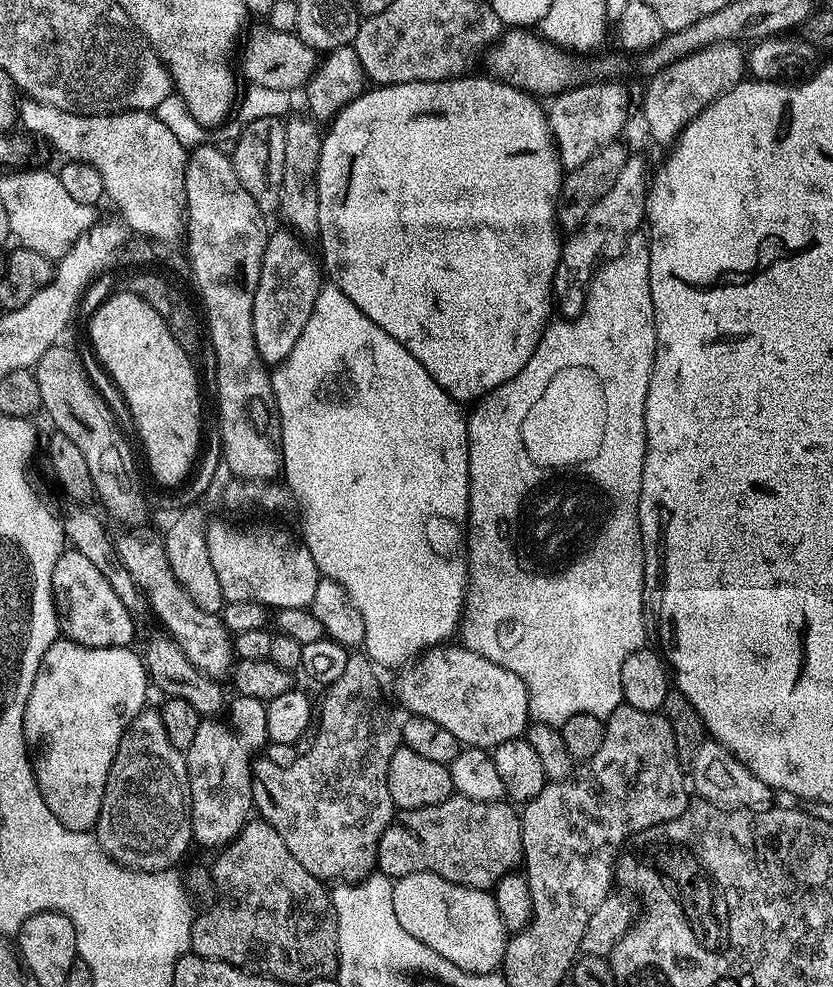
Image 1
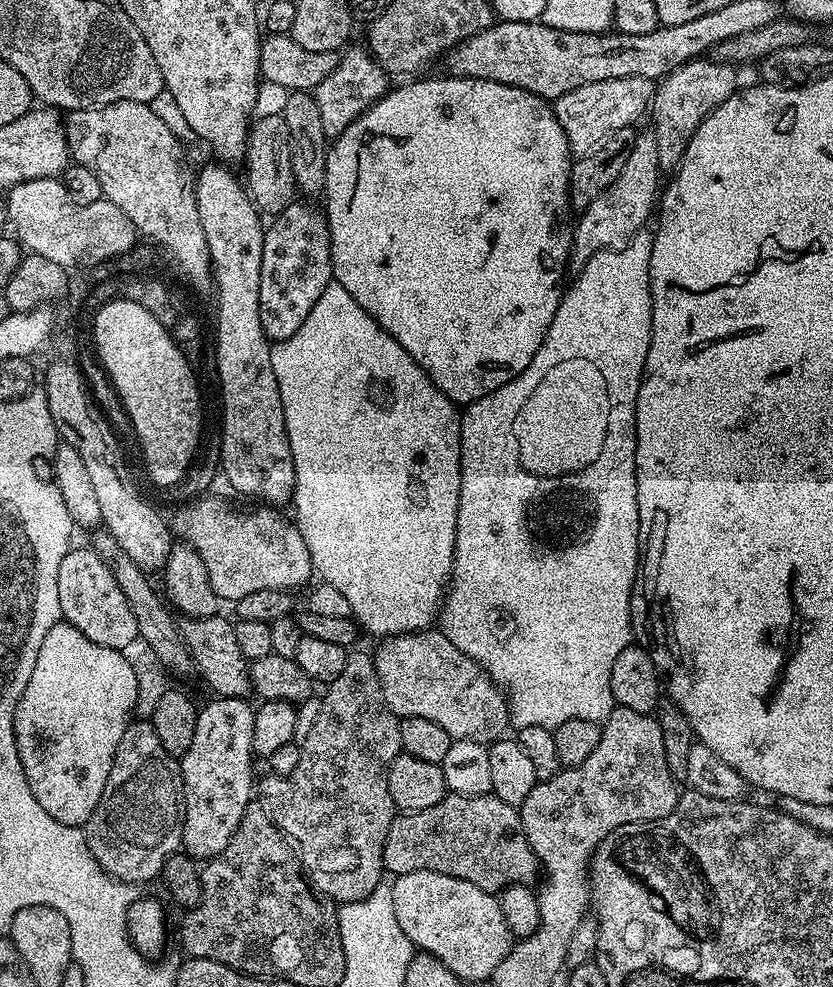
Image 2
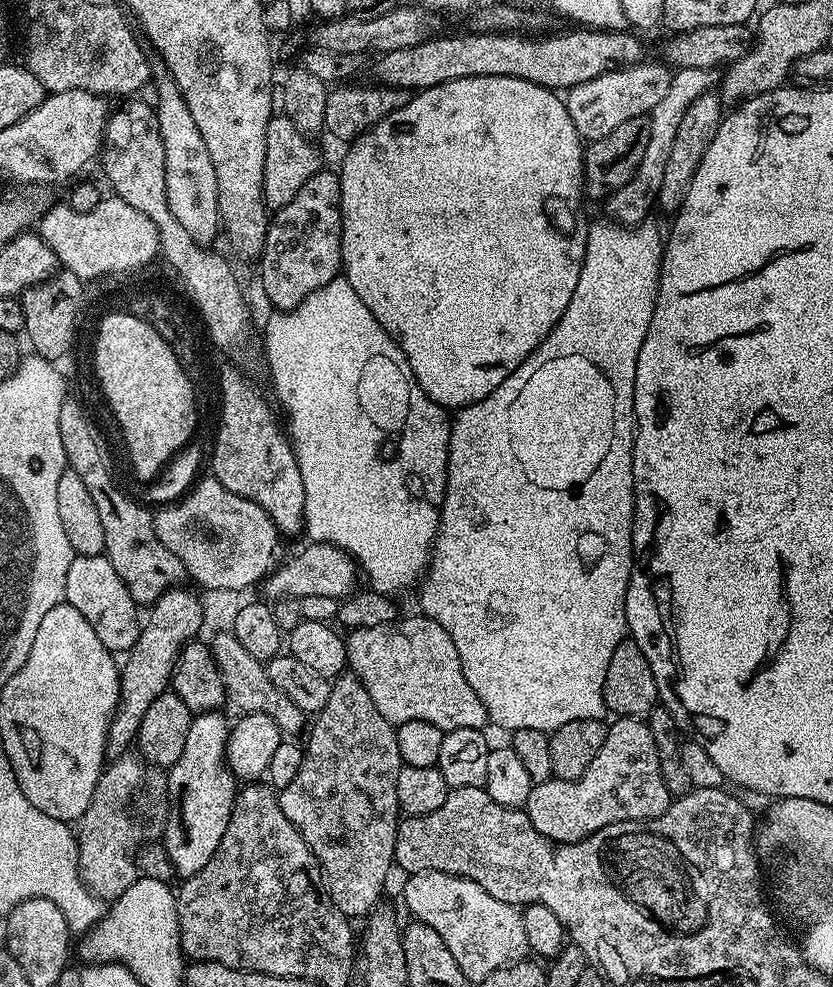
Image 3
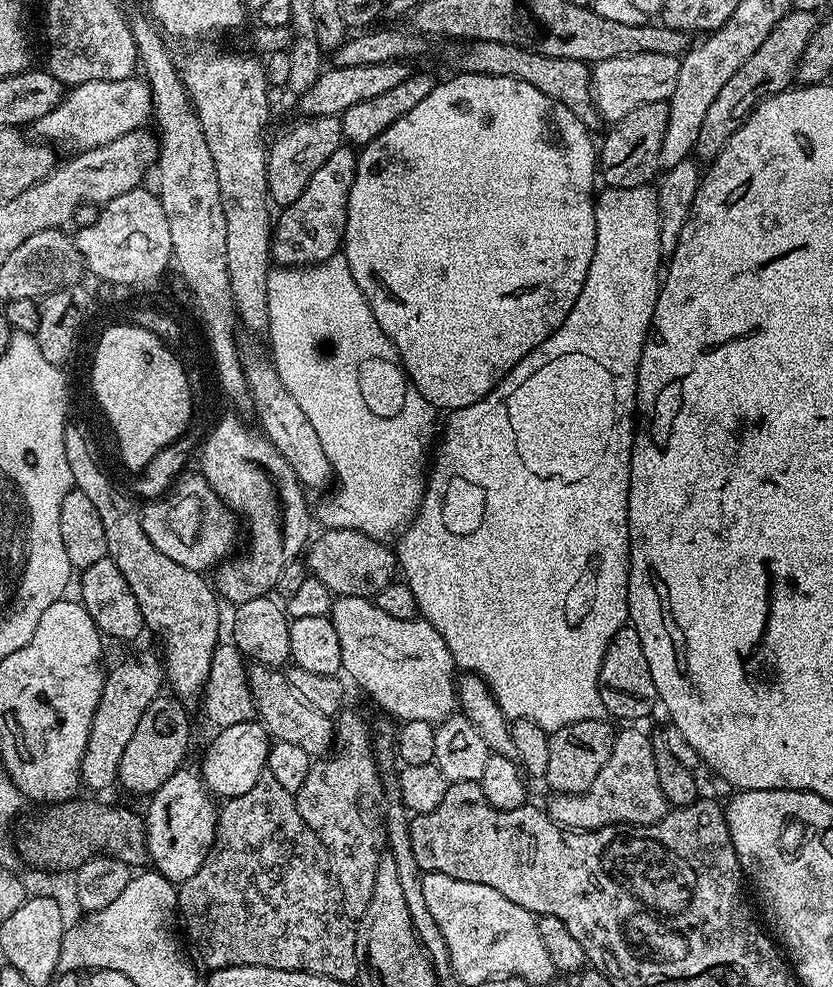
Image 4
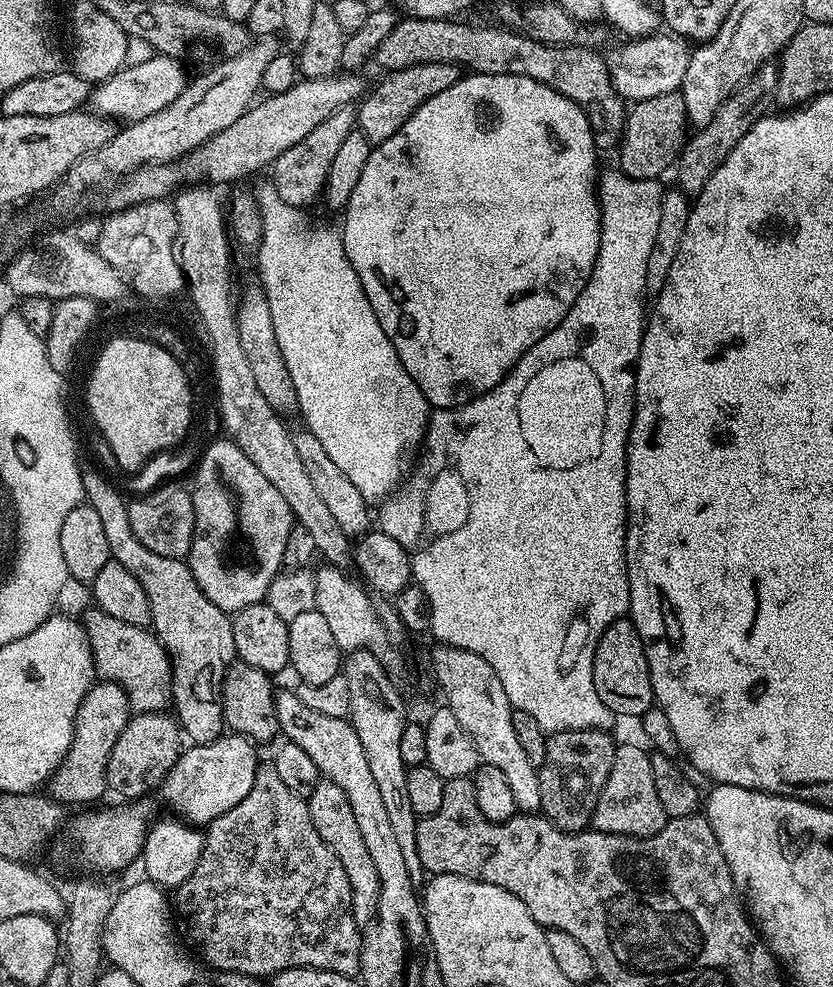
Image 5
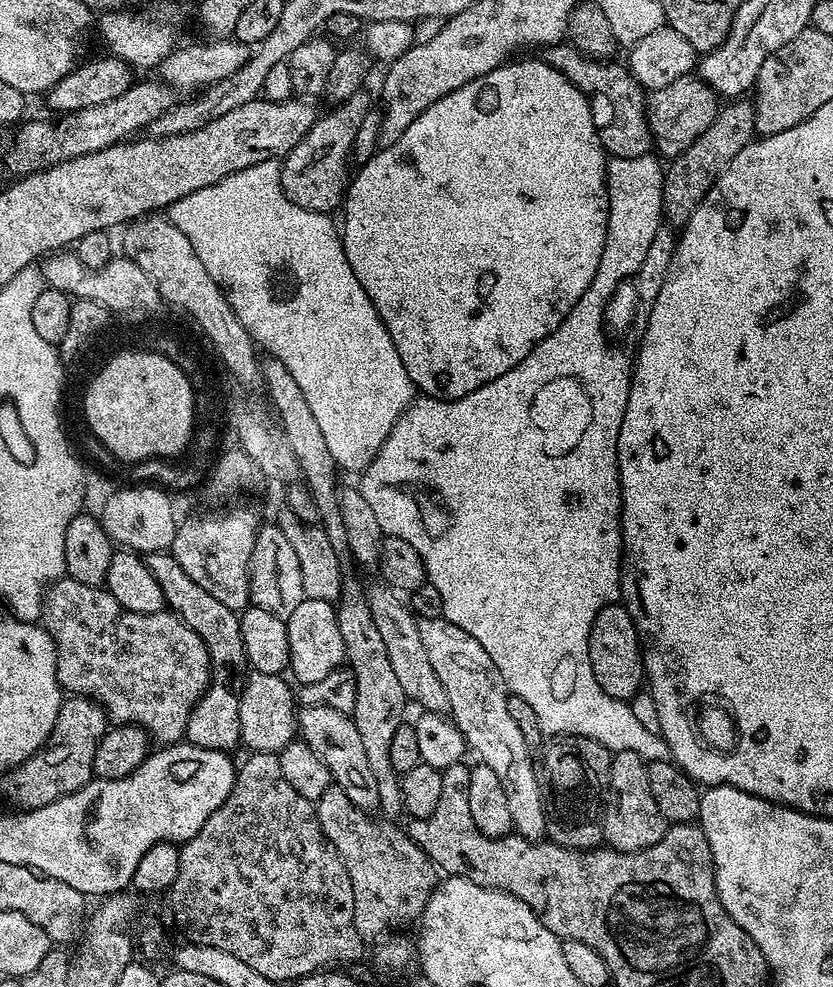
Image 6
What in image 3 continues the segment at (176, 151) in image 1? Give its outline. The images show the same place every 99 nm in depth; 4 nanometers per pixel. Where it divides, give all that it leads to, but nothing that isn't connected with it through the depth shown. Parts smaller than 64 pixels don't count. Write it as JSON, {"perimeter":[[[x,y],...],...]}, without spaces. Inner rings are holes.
{"perimeter":[[[137,98],[125,99],[121,104],[124,105],[117,112],[115,109],[108,117],[102,145],[104,176],[112,187],[111,191],[121,200],[130,202],[134,210],[142,210],[142,214],[146,214],[146,218],[154,222],[156,229],[163,229],[168,257],[175,261],[191,296],[195,297],[196,303],[203,308],[213,336],[224,348],[228,348],[228,351],[242,352],[244,347],[252,344],[252,312],[244,301],[244,292],[236,281],[236,272],[228,265],[226,257],[211,252],[211,247],[195,241],[177,218],[174,218],[170,206],[167,205],[165,151],[162,134],[159,133],[156,109],[144,105]]]}

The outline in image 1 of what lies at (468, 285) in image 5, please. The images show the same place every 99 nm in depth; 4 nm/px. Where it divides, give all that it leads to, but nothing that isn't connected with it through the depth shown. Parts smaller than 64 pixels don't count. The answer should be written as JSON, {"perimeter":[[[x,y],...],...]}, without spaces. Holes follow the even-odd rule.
{"perimeter":[[[483,74],[484,76],[476,75],[460,76],[457,80],[431,80],[430,82],[406,82],[405,84],[385,84],[369,87],[363,94],[354,98],[332,117],[327,125],[327,128],[329,127],[328,132],[326,128],[323,133],[322,150],[318,158],[318,226],[320,227],[318,245],[320,244],[320,252],[324,255],[322,268],[327,279],[336,284],[338,290],[342,290],[342,294],[346,294],[346,298],[350,298],[350,302],[354,302],[354,306],[358,306],[358,310],[362,310],[362,314],[366,314],[366,318],[370,318],[370,322],[382,326],[382,330],[386,330],[386,334],[390,334],[390,338],[402,342],[402,346],[406,346],[406,350],[410,354],[414,354],[414,358],[418,358],[418,362],[422,362],[422,366],[426,366],[426,370],[432,375],[434,382],[438,382],[438,386],[442,386],[442,390],[446,390],[446,394],[450,394],[453,400],[461,402],[467,402],[467,400],[475,402],[481,396],[493,392],[498,386],[502,386],[502,382],[514,380],[516,372],[522,370],[522,366],[526,366],[526,362],[530,362],[530,354],[534,354],[544,329],[550,323],[547,316],[548,311],[553,311],[554,308],[552,283],[554,282],[556,269],[560,267],[560,250],[562,247],[562,236],[558,231],[556,222],[556,202],[560,199],[560,187],[564,185],[566,175],[565,169],[560,167],[560,156],[556,153],[556,142],[552,139],[545,105],[531,92],[523,92],[520,88],[503,84],[501,80],[488,74]]]}

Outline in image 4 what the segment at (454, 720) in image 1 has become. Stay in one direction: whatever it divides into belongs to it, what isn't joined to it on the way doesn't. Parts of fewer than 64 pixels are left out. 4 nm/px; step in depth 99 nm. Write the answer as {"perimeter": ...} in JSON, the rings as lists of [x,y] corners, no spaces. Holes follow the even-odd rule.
{"perimeter":[[[338,596],[333,599],[332,611],[330,619],[334,630],[338,630],[338,646],[342,646],[342,662],[341,669],[346,673],[347,679],[357,684],[378,707],[384,712],[389,712],[392,716],[397,716],[397,721],[405,720],[421,720],[422,722],[430,722],[435,725],[441,720],[447,720],[449,716],[457,711],[458,701],[456,698],[456,680],[452,676],[452,668],[454,669],[454,661],[452,659],[452,651],[446,646],[446,642],[442,638],[442,634],[438,634],[438,630],[434,630],[434,626],[430,626],[430,622],[423,618],[415,620],[403,620],[402,618],[390,618],[390,614],[386,614],[386,610],[382,610],[367,596]]]}

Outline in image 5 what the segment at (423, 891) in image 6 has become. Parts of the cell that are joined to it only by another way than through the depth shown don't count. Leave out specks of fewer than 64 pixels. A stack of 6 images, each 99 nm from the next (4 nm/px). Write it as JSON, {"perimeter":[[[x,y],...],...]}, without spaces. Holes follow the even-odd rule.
{"perimeter":[[[321,779],[307,801],[314,830],[318,830],[322,842],[326,842],[338,862],[342,862],[342,870],[346,870],[346,878],[352,887],[352,913],[356,923],[366,926],[376,913],[380,883],[374,862],[370,862],[370,854],[366,854],[366,842],[362,842],[362,834],[358,834],[358,822],[354,822],[354,814],[346,802],[346,794],[342,794],[342,790],[334,786],[334,782]]]}

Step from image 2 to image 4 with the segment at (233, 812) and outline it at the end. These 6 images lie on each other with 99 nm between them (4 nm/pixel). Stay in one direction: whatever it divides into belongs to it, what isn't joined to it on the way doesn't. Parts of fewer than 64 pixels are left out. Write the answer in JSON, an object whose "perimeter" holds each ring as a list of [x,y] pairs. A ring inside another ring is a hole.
{"perimeter":[[[182,766],[158,791],[153,792],[148,804],[146,815],[146,842],[148,843],[148,859],[151,867],[165,877],[172,885],[184,884],[206,862],[212,843],[216,837],[217,805],[209,795],[200,779],[199,771]]]}

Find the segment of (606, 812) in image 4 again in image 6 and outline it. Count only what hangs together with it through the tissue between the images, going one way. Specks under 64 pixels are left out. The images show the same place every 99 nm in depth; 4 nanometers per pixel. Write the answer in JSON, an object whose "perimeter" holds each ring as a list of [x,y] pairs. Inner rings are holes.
{"perimeter":[[[617,752],[613,755],[612,765],[608,767],[608,782],[606,785],[606,801],[604,812],[602,808],[602,823],[604,825],[604,840],[607,847],[615,848],[617,852],[637,852],[654,846],[654,842],[662,842],[666,830],[670,827],[662,810],[658,810],[658,802],[654,802],[654,794],[650,794],[650,778],[648,764],[636,752]]]}

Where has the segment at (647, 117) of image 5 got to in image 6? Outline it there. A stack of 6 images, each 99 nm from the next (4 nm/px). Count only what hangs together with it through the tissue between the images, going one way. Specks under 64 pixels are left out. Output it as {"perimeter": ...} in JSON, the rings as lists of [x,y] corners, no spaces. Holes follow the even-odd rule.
{"perimeter":[[[689,74],[670,82],[670,86],[655,89],[647,97],[648,125],[655,137],[654,144],[661,157],[675,158],[690,147],[702,134],[706,134],[706,126],[714,122],[722,104],[718,93],[699,75]]]}

